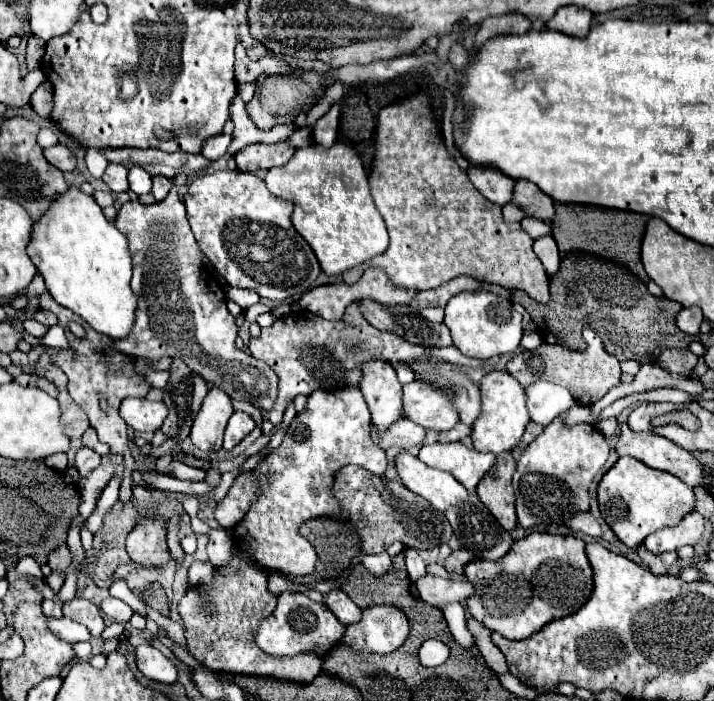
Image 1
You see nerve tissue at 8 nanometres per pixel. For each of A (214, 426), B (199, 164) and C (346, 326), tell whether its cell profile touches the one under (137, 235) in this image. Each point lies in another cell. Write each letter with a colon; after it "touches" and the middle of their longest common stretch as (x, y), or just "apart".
A: touches (223, 391)
B: touches (181, 173)
C: touches (272, 370)

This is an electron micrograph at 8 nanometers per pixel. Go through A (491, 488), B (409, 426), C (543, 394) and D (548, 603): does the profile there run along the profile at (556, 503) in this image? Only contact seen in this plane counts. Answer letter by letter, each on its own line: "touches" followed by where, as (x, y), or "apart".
A: touches (514, 494)
B: apart
C: touches (555, 420)
D: touches (551, 533)

